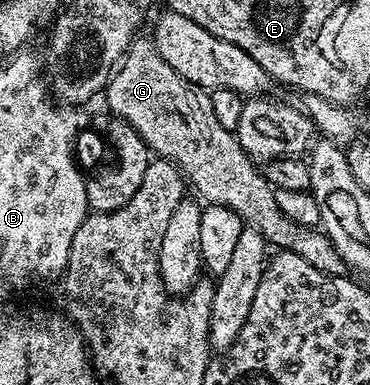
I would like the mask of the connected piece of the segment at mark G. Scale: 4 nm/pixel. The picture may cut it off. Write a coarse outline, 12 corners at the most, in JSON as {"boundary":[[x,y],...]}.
{"boundary":[[133,39],[108,107],[205,204],[327,275],[344,259],[297,227],[214,117],[211,94]]}

